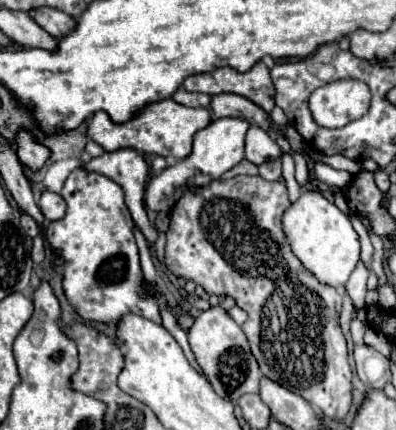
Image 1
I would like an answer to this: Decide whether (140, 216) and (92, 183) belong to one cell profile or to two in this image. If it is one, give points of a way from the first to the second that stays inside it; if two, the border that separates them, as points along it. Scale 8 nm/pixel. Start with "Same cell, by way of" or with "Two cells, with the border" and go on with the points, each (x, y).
Two cells, with the border (82, 167), (83, 170), (112, 178), (121, 186), (124, 192), (125, 204), (135, 221), (136, 227)

